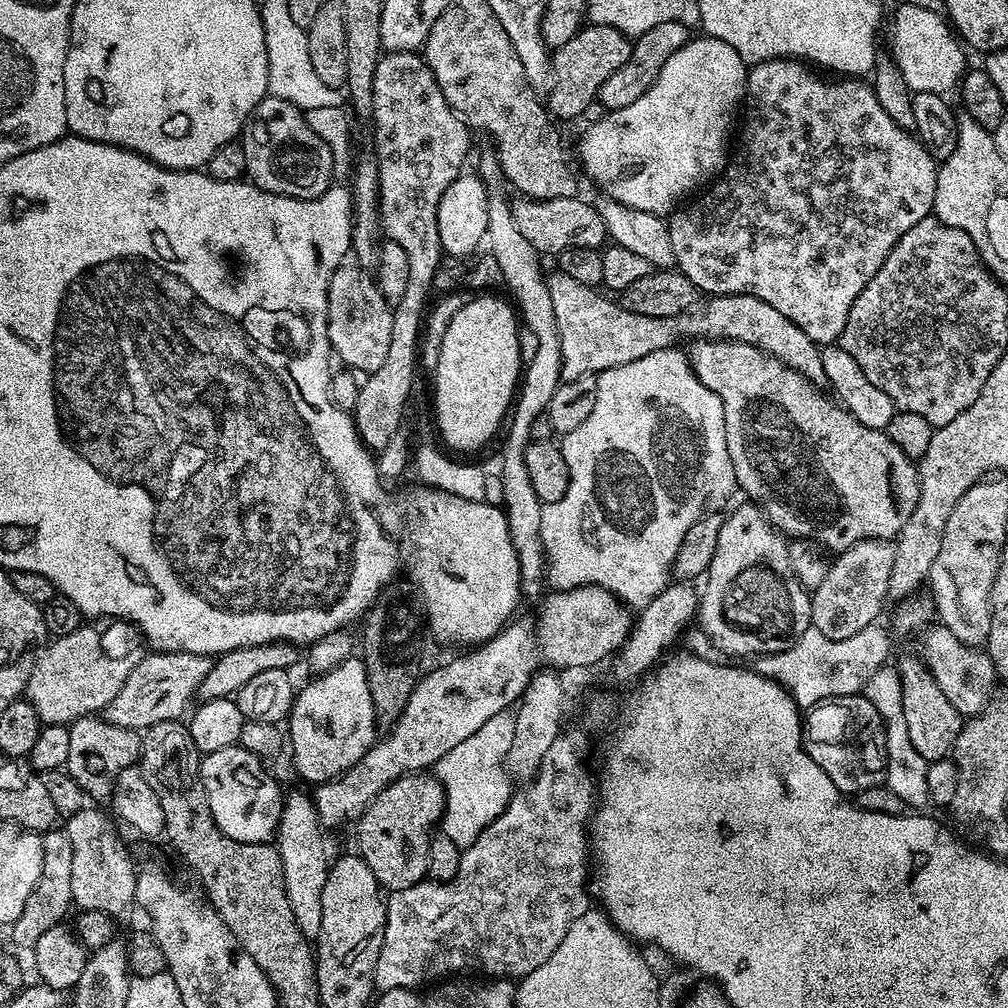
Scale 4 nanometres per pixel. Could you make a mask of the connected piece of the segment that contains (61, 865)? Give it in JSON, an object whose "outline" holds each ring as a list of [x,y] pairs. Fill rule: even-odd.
{"outline":[[[63,827],[49,828],[42,835],[42,875],[38,877],[38,886],[30,890],[30,898],[26,898],[26,906],[22,906],[22,914],[18,914],[16,921],[11,924],[12,940],[18,947],[31,950],[55,924],[61,923],[73,907],[70,888],[70,877],[73,867],[73,849],[70,839]]]}

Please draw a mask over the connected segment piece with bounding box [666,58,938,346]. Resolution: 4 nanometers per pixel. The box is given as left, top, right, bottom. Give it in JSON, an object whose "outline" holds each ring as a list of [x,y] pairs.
{"outline":[[[773,58],[749,67],[742,101],[744,129],[740,132],[740,145],[737,148],[735,145],[719,179],[700,194],[705,196],[697,195],[688,202],[693,204],[685,203],[677,207],[667,217],[666,223],[670,234],[670,246],[674,246],[676,268],[682,274],[686,274],[690,282],[694,282],[697,293],[708,296],[742,294],[762,298],[762,302],[774,306],[774,310],[779,310],[785,318],[790,318],[790,322],[794,322],[794,326],[798,326],[798,330],[802,330],[802,334],[810,337],[815,344],[827,346],[839,341],[846,326],[846,318],[850,314],[850,306],[854,306],[854,298],[858,298],[858,294],[866,290],[866,282],[870,282],[870,278],[878,274],[882,262],[886,262],[898,238],[902,238],[902,234],[906,234],[910,226],[918,226],[922,218],[933,215],[938,164],[913,133],[902,130],[902,126],[898,126],[898,122],[894,122],[894,118],[890,118],[890,114],[886,114],[886,110],[878,106],[878,98],[871,83],[860,78],[823,80],[822,77],[815,76],[811,70],[813,71],[800,58]]]}

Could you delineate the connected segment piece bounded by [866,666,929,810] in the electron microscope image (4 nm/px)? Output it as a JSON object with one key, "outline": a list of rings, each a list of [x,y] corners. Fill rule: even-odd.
{"outline":[[[885,666],[879,668],[876,673],[868,679],[866,685],[866,695],[869,702],[874,706],[874,710],[878,710],[878,714],[884,719],[884,733],[886,734],[886,754],[888,755],[888,766],[886,769],[886,788],[889,788],[898,799],[904,804],[909,804],[909,809],[920,810],[923,804],[929,803],[928,787],[926,786],[926,770],[929,761],[922,758],[922,754],[918,754],[918,750],[914,750],[914,746],[910,746],[910,734],[906,734],[906,718],[902,715],[902,682],[900,681],[900,673],[895,667]]]}

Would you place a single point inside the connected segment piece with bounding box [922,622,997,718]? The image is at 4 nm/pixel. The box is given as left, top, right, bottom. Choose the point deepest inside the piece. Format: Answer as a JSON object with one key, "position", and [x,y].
{"position":[965,674]}

